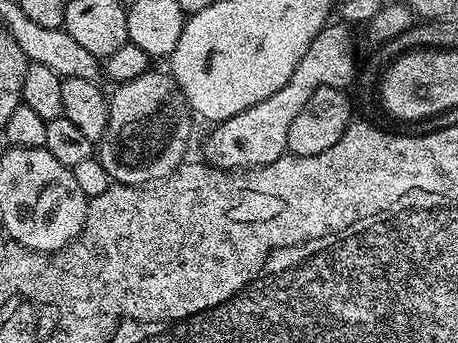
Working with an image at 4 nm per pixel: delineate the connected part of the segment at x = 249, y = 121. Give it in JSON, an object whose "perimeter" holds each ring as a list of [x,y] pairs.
{"perimeter":[[[327,24],[322,31],[308,44],[308,52],[296,64],[296,72],[280,88],[280,92],[272,92],[268,100],[260,100],[260,104],[252,104],[252,108],[244,108],[236,116],[217,123],[210,134],[210,139],[202,146],[201,157],[218,170],[243,170],[255,166],[267,166],[287,153],[286,141],[288,128],[292,128],[292,120],[296,120],[300,108],[308,104],[312,92],[325,86],[349,87],[359,73],[359,63],[354,63],[354,42],[350,39],[351,27],[346,24]]]}

